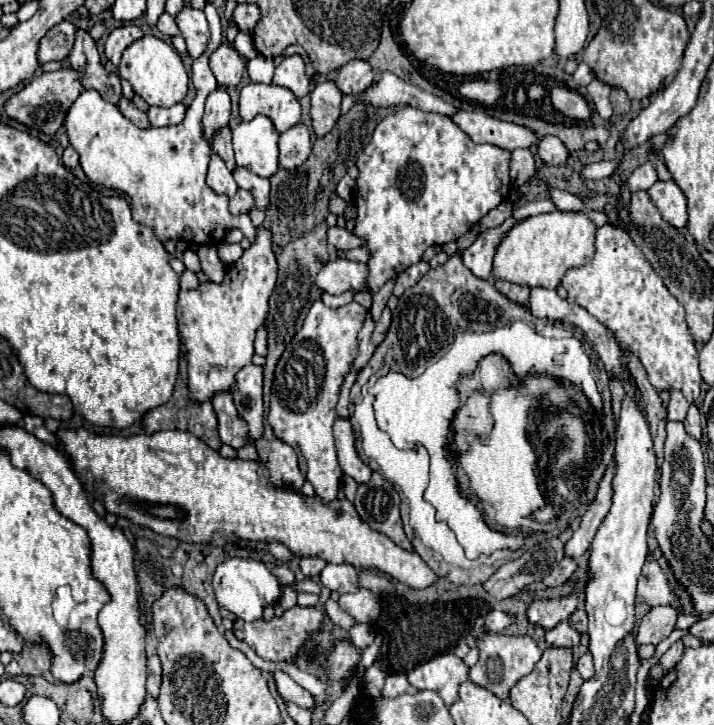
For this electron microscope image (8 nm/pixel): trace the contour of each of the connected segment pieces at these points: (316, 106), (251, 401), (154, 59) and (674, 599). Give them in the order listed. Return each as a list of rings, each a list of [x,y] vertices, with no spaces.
[[[326,80],[326,82],[316,82],[314,90],[310,92],[312,98],[312,128],[314,134],[320,138],[324,134],[328,134],[332,130],[332,126],[336,124],[338,116],[340,116],[340,102],[342,102],[342,92],[338,90],[334,80]]]
[[[256,364],[244,366],[238,374],[236,374],[236,388],[232,392],[234,396],[234,404],[238,408],[238,414],[242,420],[246,420],[248,424],[248,440],[256,442],[262,438],[264,434],[264,400],[262,400],[262,368]]]
[[[144,36],[144,38],[132,42],[122,52],[118,72],[122,78],[126,78],[132,84],[132,90],[136,94],[140,94],[150,106],[170,108],[170,106],[182,102],[188,92],[188,72],[180,60],[180,54],[174,50],[172,44],[168,44],[156,36]]]
[[[650,552],[646,556],[642,576],[638,580],[638,600],[650,606],[672,606],[676,612],[682,610],[678,594],[670,588],[666,574]]]

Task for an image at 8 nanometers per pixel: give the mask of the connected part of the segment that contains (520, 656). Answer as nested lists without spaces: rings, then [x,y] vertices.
[[[482,632],[476,636],[476,646],[480,652],[478,662],[470,668],[470,680],[474,684],[484,684],[484,688],[492,690],[502,700],[508,698],[510,688],[528,672],[532,672],[534,664],[540,660],[542,650],[536,646],[534,638],[530,636],[506,636],[506,634],[492,634]]]

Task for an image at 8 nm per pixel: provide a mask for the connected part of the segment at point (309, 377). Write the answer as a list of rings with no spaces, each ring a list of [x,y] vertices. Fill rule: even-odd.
[[[316,300],[290,348],[278,360],[268,408],[268,422],[276,438],[290,444],[302,456],[304,478],[314,486],[314,492],[332,502],[340,490],[342,470],[336,460],[332,424],[336,420],[336,404],[340,386],[350,372],[350,364],[358,356],[358,332],[364,324],[366,308],[350,302],[340,308],[328,308]]]

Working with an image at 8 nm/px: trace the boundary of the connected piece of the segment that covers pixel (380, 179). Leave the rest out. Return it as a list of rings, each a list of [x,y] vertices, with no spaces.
[[[402,106],[394,114],[386,116],[374,130],[374,136],[366,150],[358,156],[358,180],[356,198],[358,208],[354,234],[366,240],[366,248],[372,258],[368,262],[368,286],[372,294],[384,286],[384,282],[396,278],[408,266],[420,262],[424,250],[432,244],[446,244],[458,240],[464,230],[476,224],[492,208],[496,208],[510,192],[510,154],[504,148],[492,144],[476,144],[472,138],[448,116],[420,112],[412,106]]]

